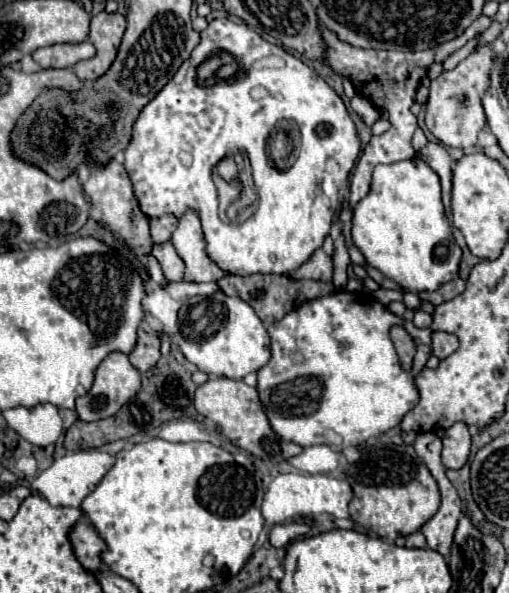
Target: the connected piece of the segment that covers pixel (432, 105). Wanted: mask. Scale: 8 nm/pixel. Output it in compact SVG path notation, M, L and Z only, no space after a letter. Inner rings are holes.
M481 46L463 62L457 64L455 70L443 72L439 78L433 80L425 110L425 124L427 130L445 146L453 148L473 148L477 144L477 134L485 128L485 114L481 106L481 96L489 88L489 70L493 66L491 48Z

